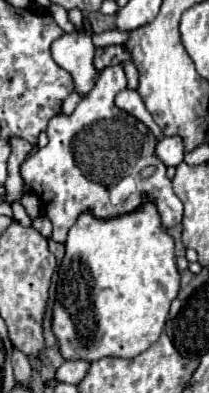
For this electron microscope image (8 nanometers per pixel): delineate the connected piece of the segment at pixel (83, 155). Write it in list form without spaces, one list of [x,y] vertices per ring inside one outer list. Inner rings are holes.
[[[122,63],[102,69],[90,97],[84,97],[72,115],[56,115],[48,125],[48,145],[36,149],[22,163],[22,179],[44,203],[44,213],[52,221],[52,239],[64,243],[68,229],[76,223],[78,215],[86,209],[96,217],[116,217],[130,213],[138,207],[138,195],[150,193],[158,203],[162,225],[174,227],[182,221],[182,203],[172,191],[172,183],[166,177],[166,165],[156,157],[156,137],[134,115],[116,107],[114,97],[126,89],[126,75]],[[154,165],[156,173],[142,179],[138,173],[142,167]],[[124,177],[136,181],[136,191],[118,201],[118,183]]]

